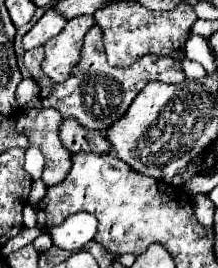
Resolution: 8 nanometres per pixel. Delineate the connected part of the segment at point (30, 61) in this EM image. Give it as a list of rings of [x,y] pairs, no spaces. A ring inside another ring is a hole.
[[[93,27],[85,35],[85,45],[81,53],[81,61],[75,67],[73,75],[65,83],[53,83],[41,73],[41,61],[45,59],[43,47],[35,47],[25,53],[25,67],[31,73],[33,81],[39,83],[41,93],[39,99],[43,107],[57,109],[63,119],[77,119],[83,127],[95,129],[95,131],[107,131],[113,121],[119,121],[129,105],[133,103],[133,97],[149,83],[149,81],[161,81],[161,83],[183,83],[185,73],[181,69],[181,61],[175,61],[171,57],[157,57],[157,55],[145,55],[139,61],[135,61],[131,67],[111,67],[105,59],[101,29]]]

